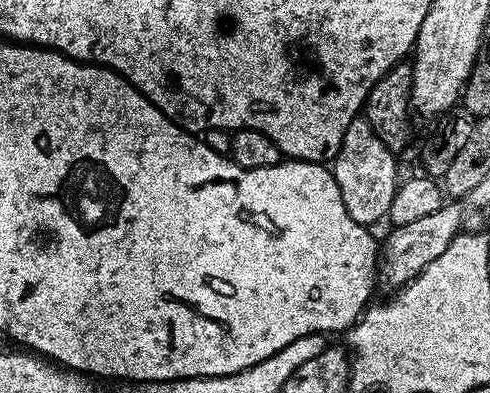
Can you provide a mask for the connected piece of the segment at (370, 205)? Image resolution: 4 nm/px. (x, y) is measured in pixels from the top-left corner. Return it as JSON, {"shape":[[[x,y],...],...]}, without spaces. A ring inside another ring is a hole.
{"shape":[[[359,115],[348,123],[348,131],[344,131],[344,139],[340,143],[340,151],[332,162],[332,172],[340,187],[340,199],[344,199],[344,207],[348,207],[348,215],[356,219],[356,223],[374,227],[378,220],[389,218],[394,190],[400,184],[396,154],[384,143],[380,143],[380,135],[372,131],[365,116]]]}

